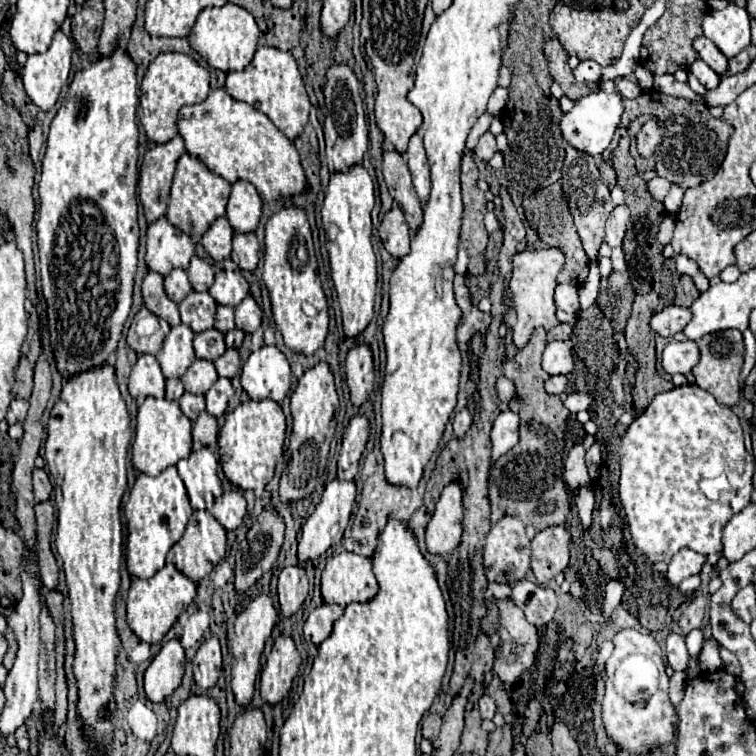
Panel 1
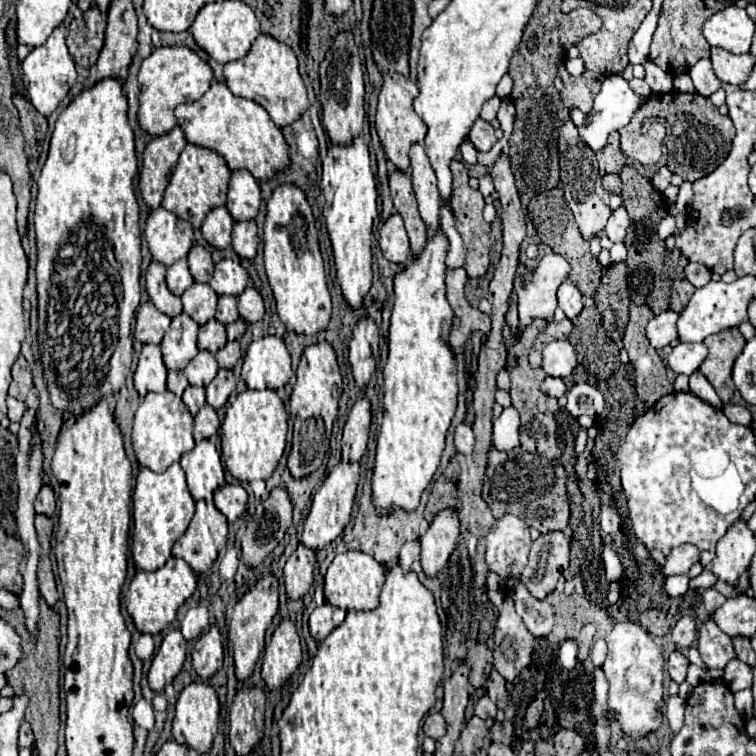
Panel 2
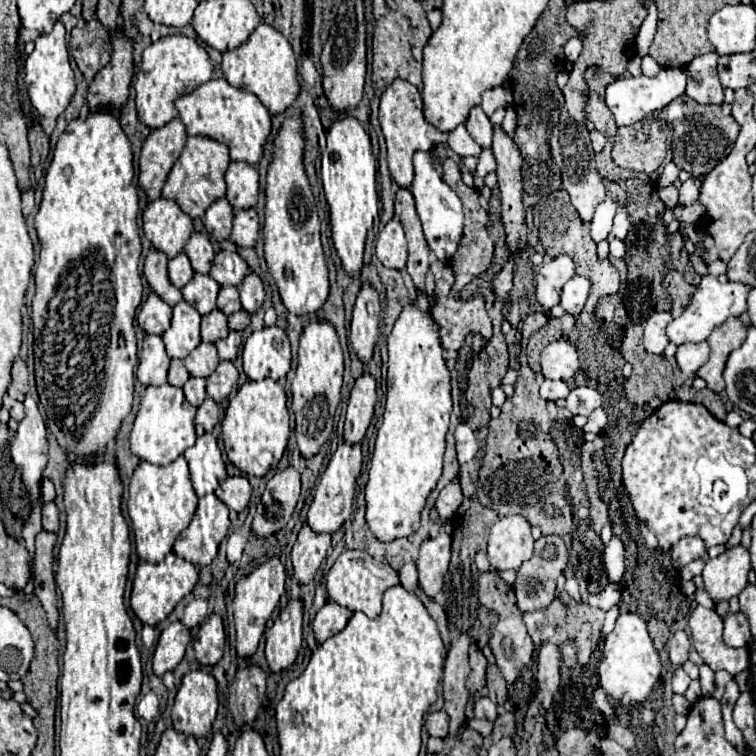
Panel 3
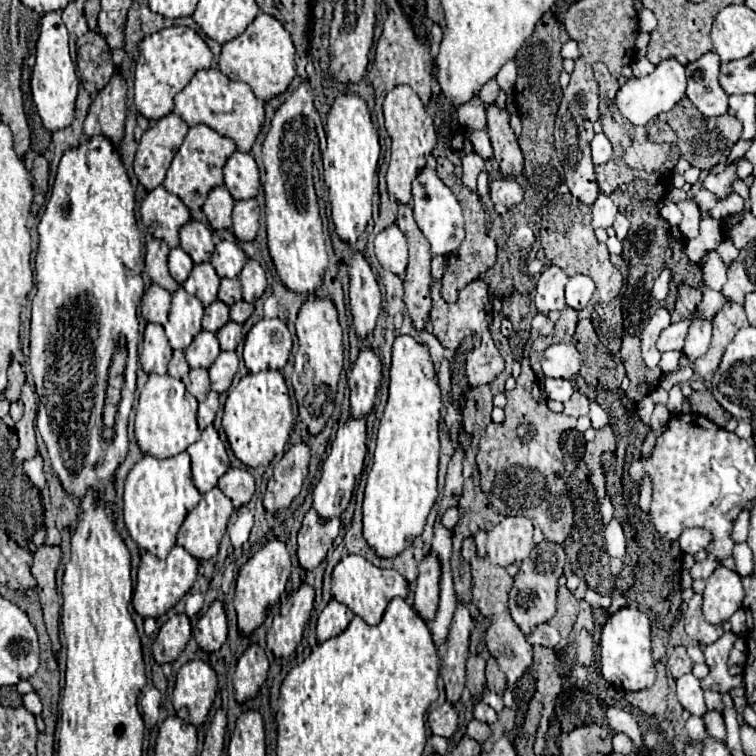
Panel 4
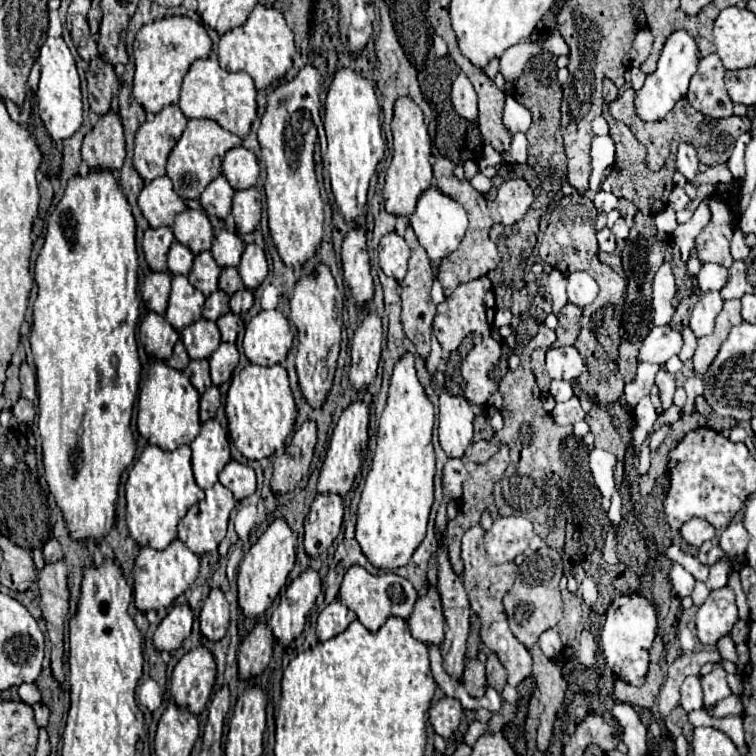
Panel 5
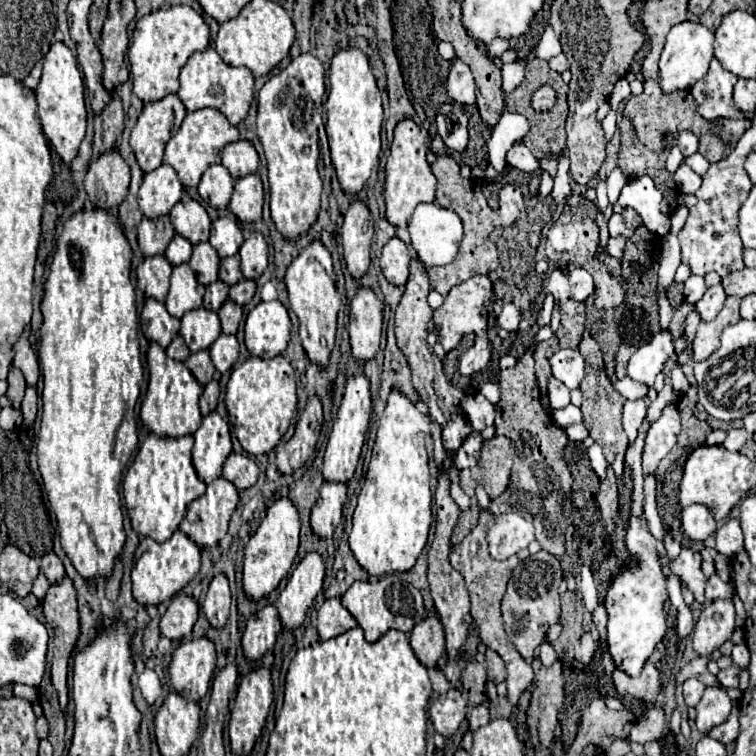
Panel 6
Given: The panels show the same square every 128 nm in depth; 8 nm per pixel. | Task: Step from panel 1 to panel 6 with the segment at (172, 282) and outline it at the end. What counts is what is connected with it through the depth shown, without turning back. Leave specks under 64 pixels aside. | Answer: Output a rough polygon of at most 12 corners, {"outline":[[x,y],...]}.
{"outline":[[176,234],[164,256],[172,266],[188,262],[192,244]]}

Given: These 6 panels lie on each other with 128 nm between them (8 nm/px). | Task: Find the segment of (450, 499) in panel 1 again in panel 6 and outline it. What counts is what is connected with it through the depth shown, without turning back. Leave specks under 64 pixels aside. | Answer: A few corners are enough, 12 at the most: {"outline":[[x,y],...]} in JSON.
{"outline":[[428,616],[410,632],[416,658],[436,670],[446,652],[444,630]]}

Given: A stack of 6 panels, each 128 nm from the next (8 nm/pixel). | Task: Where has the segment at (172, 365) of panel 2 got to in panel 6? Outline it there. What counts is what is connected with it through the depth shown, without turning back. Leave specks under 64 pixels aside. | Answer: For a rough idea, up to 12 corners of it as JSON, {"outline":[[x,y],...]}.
{"outline":[[188,262],[172,268],[166,308],[172,316],[202,306],[204,286]]}

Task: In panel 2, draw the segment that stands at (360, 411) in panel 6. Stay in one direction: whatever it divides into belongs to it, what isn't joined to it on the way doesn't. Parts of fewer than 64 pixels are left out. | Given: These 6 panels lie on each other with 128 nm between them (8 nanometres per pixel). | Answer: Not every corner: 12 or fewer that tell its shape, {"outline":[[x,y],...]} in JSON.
{"outline":[[338,462],[314,494],[302,544],[336,540],[350,522],[358,462]]}

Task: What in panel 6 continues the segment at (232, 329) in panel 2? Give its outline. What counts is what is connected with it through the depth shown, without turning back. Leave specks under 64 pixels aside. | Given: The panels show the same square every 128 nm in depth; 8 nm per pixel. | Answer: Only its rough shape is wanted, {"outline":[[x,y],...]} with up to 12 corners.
{"outline":[[244,278],[230,286],[230,300],[244,306],[252,300],[256,282]]}

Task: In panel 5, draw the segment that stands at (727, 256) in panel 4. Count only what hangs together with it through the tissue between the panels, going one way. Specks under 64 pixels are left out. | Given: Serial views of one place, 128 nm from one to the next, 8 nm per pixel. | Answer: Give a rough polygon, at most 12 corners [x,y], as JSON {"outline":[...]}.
{"outline":[[740,230],[734,232],[730,250],[734,260],[746,260],[750,248]]}

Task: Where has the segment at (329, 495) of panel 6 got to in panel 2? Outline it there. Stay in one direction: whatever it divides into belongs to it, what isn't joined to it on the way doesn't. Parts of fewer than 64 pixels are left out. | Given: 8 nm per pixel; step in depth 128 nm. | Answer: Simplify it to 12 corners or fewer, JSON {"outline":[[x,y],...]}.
{"outline":[[298,544],[284,566],[290,598],[302,598],[314,580],[316,550]]}

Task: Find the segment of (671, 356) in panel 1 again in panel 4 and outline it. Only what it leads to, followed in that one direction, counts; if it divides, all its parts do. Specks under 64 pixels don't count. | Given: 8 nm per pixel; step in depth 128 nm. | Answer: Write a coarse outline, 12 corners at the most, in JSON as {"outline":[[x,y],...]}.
{"outline":[[696,316],[682,354],[692,362],[704,356],[712,336],[712,320]]}

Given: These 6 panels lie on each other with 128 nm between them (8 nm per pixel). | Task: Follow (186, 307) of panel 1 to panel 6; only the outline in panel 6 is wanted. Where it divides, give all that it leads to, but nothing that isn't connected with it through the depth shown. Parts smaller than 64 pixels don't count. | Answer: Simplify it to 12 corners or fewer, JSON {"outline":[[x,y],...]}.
{"outline":[[208,242],[192,246],[190,266],[200,284],[218,280],[216,250]]}

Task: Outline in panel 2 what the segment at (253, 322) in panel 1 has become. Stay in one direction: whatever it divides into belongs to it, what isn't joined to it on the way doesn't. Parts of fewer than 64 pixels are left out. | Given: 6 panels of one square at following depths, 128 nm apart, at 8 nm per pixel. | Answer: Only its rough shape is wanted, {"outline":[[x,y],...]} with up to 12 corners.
{"outline":[[256,286],[238,296],[238,312],[246,322],[264,316],[264,302]]}

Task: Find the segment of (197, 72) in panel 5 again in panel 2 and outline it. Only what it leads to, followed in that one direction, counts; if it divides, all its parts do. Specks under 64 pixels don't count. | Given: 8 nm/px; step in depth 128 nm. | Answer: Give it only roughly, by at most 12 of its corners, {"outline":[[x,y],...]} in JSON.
{"outline":[[214,80],[176,118],[188,142],[266,180],[288,166],[268,112]]}

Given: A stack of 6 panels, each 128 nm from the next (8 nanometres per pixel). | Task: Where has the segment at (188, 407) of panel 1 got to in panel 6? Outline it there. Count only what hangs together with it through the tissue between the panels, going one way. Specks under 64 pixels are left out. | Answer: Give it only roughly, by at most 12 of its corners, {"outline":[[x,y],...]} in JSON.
{"outline":[[208,350],[190,354],[184,364],[202,386],[216,370]]}

